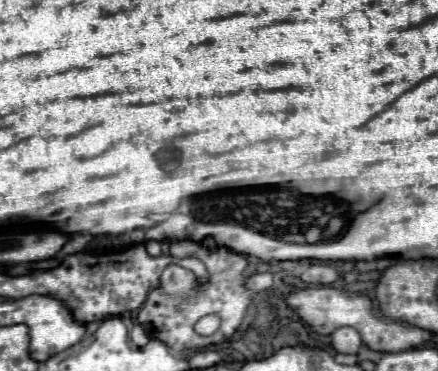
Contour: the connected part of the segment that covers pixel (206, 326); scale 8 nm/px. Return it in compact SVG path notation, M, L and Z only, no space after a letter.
M210 314L210 316L204 316L202 320L196 322L196 332L200 336L212 336L218 330L218 326L220 326L220 318Z

